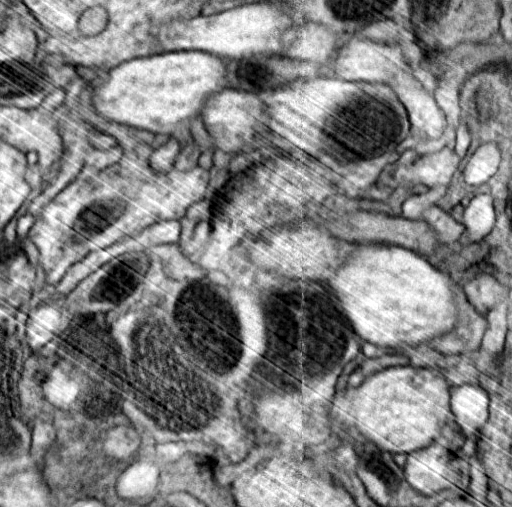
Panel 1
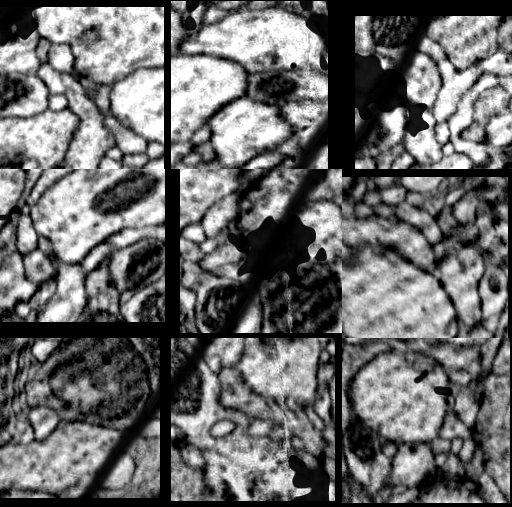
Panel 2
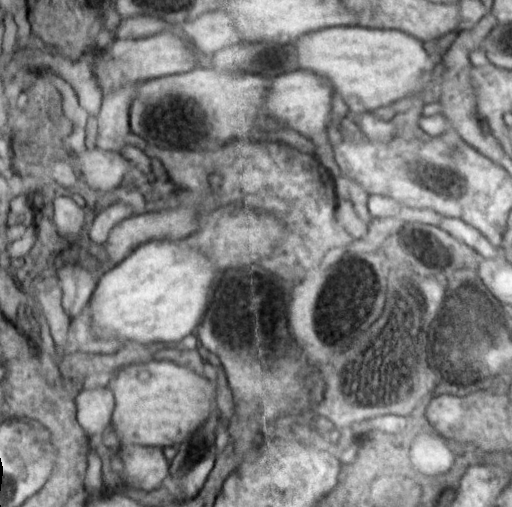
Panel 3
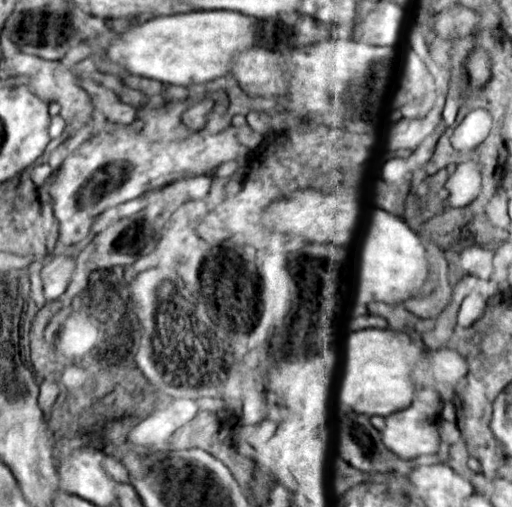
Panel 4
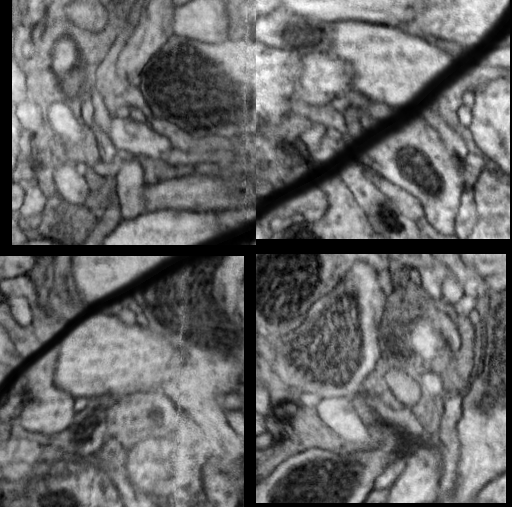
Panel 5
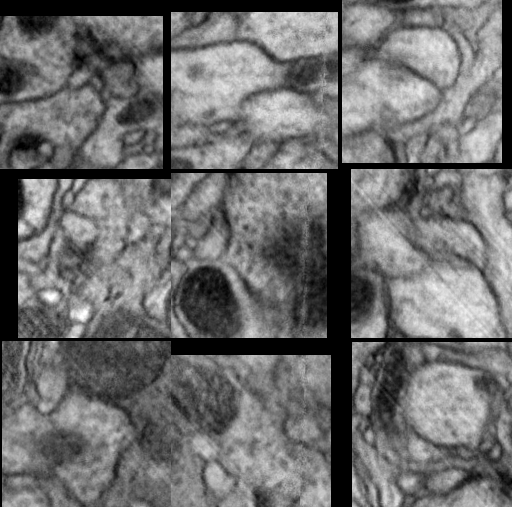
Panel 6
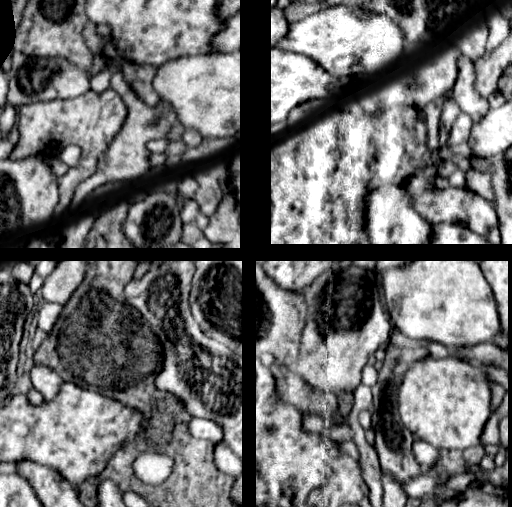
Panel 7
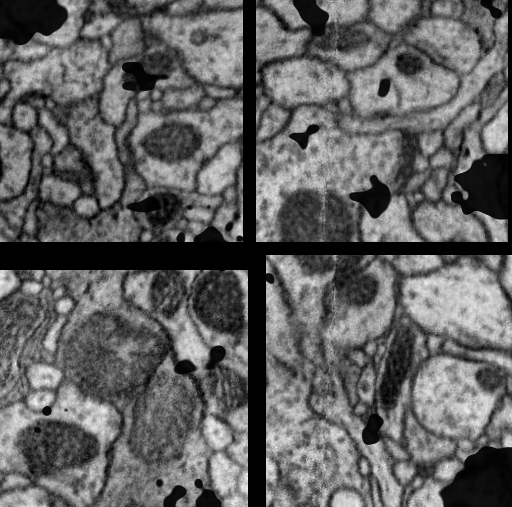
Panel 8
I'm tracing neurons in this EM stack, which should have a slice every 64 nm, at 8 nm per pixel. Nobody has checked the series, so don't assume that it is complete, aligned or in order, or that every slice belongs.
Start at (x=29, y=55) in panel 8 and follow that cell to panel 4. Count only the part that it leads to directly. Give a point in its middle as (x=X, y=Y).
(x=48, y=32)

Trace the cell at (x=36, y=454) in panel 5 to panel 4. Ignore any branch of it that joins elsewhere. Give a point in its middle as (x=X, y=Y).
(x=442, y=489)

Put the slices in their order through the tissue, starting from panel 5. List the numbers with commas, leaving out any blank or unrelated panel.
5, 4, 1, 3, 2, 7, 6, 8

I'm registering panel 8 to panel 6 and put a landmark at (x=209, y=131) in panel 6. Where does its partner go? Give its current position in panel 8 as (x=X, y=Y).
(x=211, y=96)

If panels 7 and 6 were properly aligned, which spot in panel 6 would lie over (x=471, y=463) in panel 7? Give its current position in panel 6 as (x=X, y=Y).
(x=468, y=459)

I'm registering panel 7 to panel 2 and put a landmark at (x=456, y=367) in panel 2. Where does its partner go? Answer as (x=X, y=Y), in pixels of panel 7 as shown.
(x=492, y=373)

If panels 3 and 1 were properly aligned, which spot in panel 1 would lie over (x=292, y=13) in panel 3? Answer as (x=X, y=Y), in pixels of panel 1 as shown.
(x=237, y=32)

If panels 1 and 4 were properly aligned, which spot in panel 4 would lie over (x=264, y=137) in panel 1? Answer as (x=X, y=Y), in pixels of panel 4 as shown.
(x=298, y=99)

